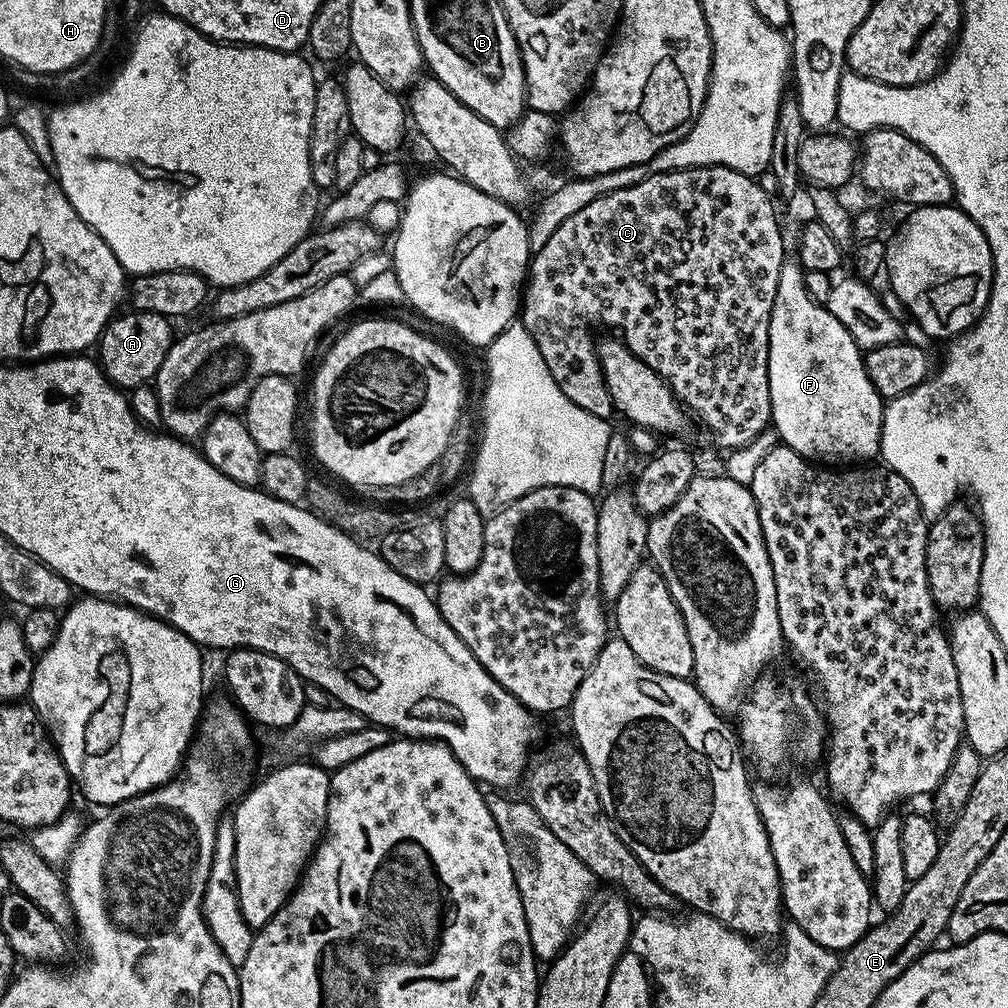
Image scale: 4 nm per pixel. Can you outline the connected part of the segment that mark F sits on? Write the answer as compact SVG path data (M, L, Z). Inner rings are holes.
M785 259L782 270L778 274L778 290L774 298L774 306L770 314L770 330L768 331L768 381L770 382L770 402L772 410L770 413L770 424L774 429L777 437L782 441L783 447L793 448L799 456L806 460L819 462L821 465L832 464L828 466L856 466L861 462L872 462L880 456L880 439L882 438L882 426L884 425L885 401L882 399L880 392L870 382L868 371L864 365L864 352L859 344L856 344L855 338L846 330L834 314L823 304L819 304L813 296L808 293L808 287L804 281L806 269L799 259Z

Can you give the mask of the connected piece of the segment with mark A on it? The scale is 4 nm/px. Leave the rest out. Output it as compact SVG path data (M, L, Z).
M128 310L125 316L120 314L109 320L98 341L98 360L108 379L121 390L133 390L155 381L174 339L172 324L169 317L157 312L135 310Z

